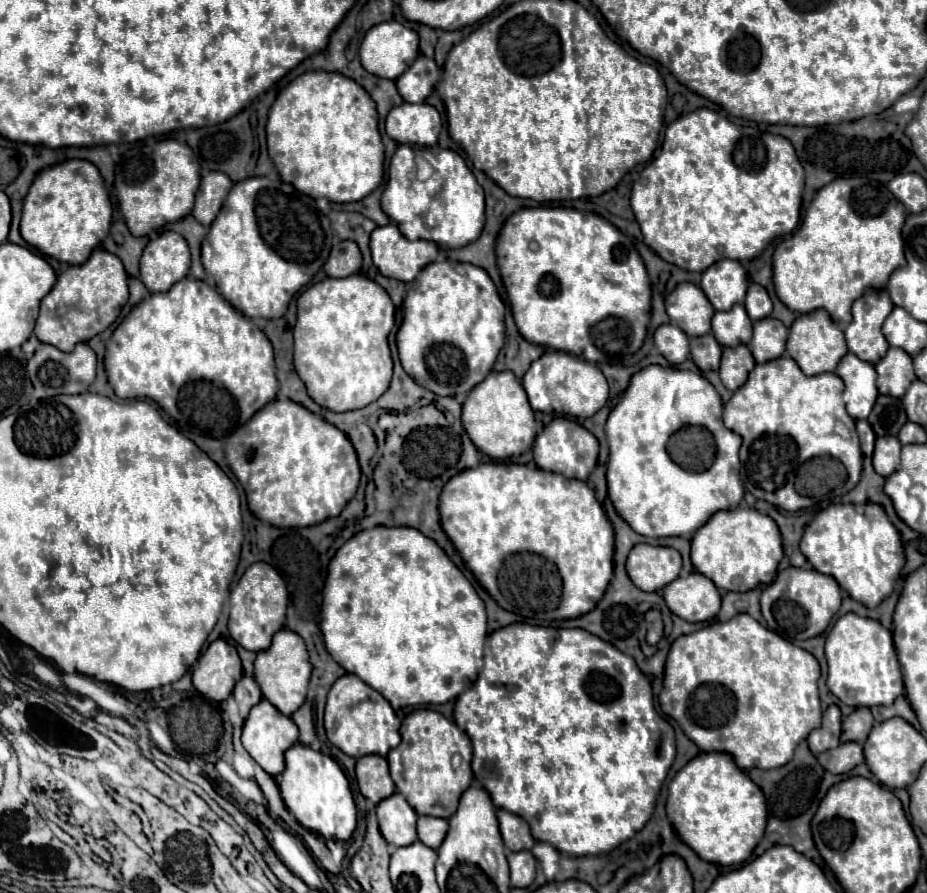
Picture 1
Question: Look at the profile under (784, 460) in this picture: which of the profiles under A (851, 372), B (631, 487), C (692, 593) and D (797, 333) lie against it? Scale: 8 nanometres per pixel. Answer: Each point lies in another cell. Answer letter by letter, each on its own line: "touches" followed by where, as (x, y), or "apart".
A: touches (842, 396)
B: touches (739, 447)
C: apart
D: touches (802, 370)

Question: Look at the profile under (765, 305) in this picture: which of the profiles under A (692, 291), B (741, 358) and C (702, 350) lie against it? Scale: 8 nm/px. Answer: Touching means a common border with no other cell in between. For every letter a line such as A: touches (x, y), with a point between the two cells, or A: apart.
A: apart
B: apart
C: apart

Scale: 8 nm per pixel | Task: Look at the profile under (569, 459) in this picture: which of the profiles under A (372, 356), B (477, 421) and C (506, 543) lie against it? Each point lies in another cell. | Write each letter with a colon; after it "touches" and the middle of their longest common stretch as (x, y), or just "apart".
A: apart
B: touches (534, 439)
C: touches (561, 474)

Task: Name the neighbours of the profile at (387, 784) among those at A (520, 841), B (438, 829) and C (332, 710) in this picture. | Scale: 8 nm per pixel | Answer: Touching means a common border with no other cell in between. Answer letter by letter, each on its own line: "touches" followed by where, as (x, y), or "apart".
A: apart
B: apart
C: touches (372, 753)

